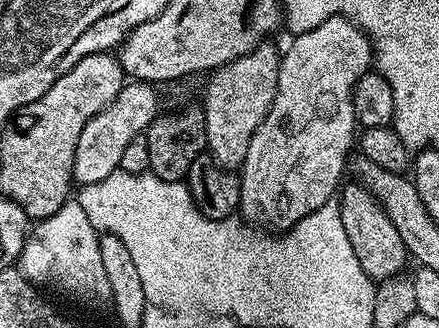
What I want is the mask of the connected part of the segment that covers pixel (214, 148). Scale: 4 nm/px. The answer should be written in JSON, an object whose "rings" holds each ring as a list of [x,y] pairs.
{"rings":[[[262,41],[246,55],[239,57],[217,68],[208,76],[209,88],[205,91],[205,146],[208,154],[213,156],[217,163],[230,169],[240,168],[241,162],[247,157],[247,149],[251,149],[251,137],[259,129],[259,125],[267,117],[271,105],[275,101],[275,93],[279,85],[279,69],[281,68],[282,52],[277,51],[273,41]]]}

